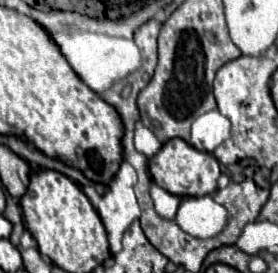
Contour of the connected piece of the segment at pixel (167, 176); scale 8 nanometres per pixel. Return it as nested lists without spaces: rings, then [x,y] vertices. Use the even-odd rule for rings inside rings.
[[[172,138],[162,144],[162,148],[148,160],[148,172],[150,172],[154,184],[158,184],[160,188],[168,190],[170,194],[178,194],[178,196],[212,194],[212,192],[216,192],[218,178],[222,174],[220,164],[212,154],[200,152],[180,138]]]

